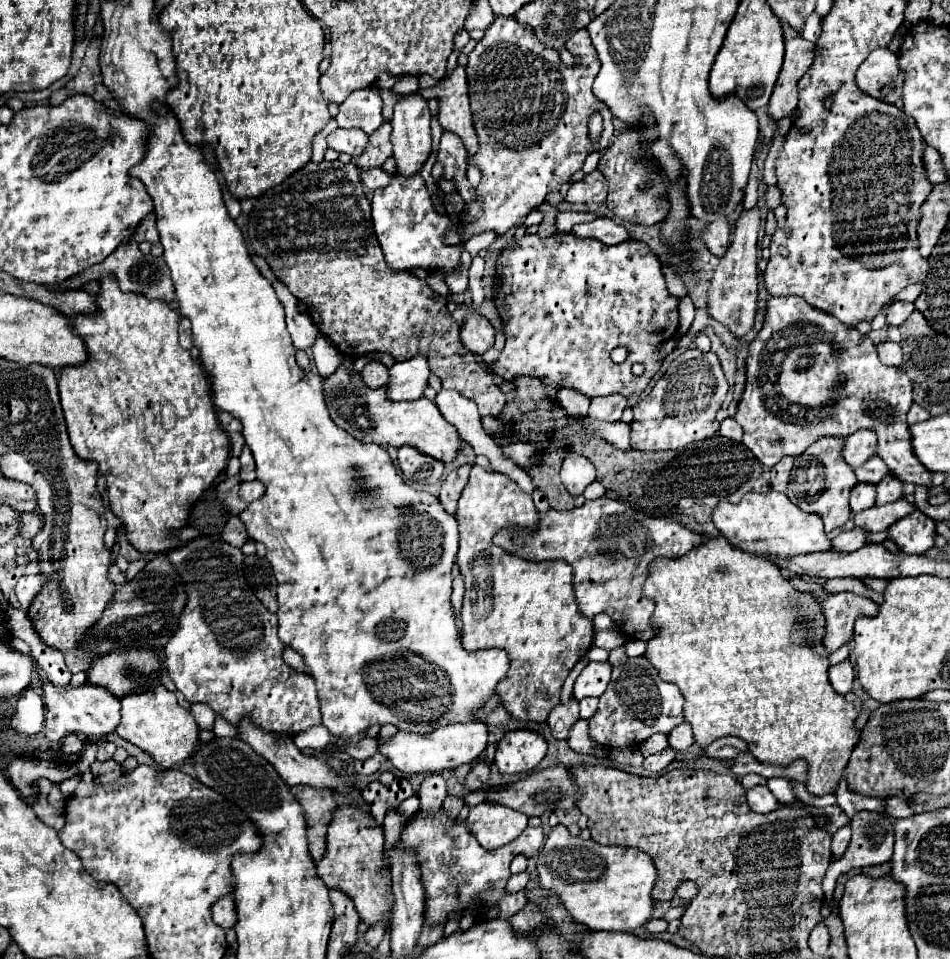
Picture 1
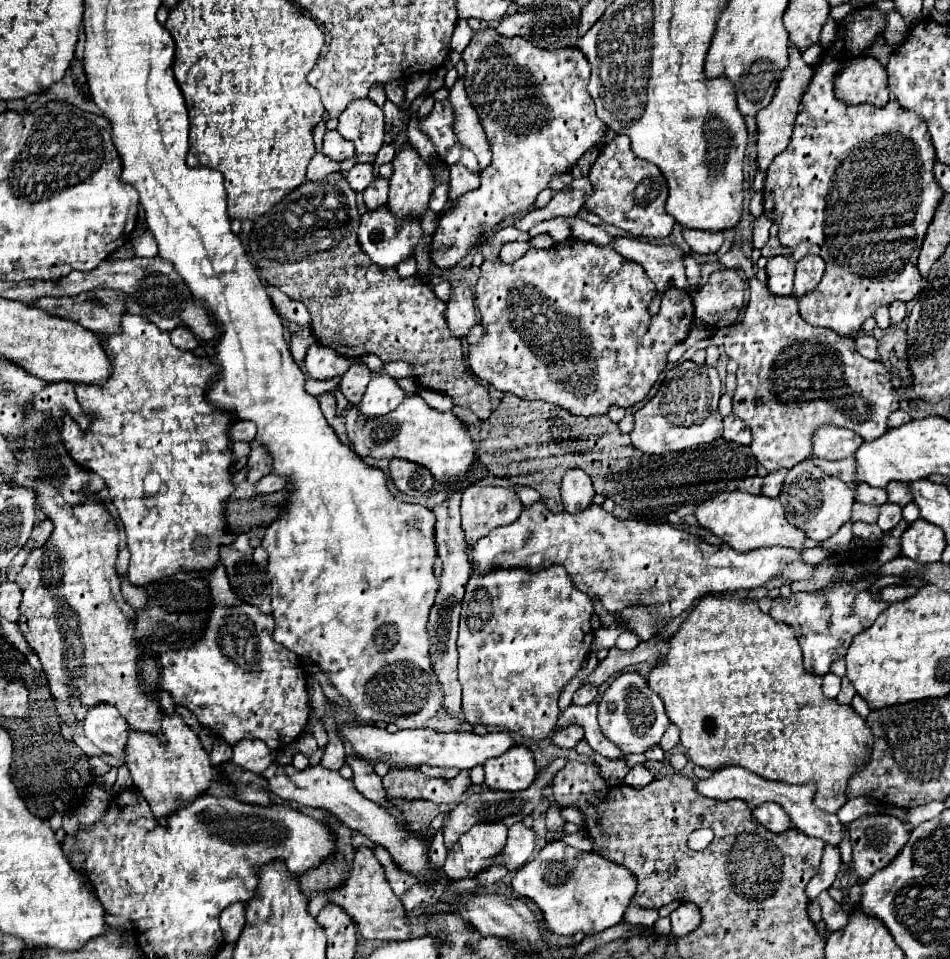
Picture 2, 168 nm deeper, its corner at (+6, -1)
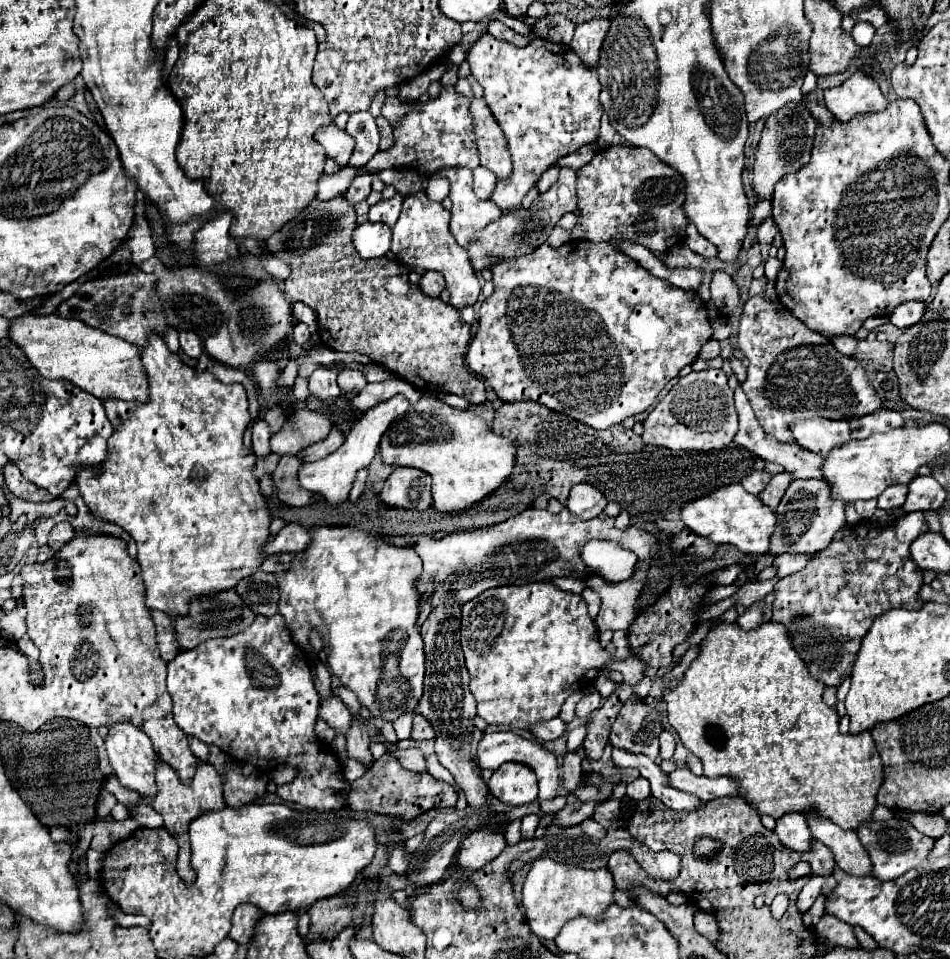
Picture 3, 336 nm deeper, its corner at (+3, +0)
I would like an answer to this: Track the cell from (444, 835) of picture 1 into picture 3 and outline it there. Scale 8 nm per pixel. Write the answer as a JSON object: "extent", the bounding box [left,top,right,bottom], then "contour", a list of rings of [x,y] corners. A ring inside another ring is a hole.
{"extent":[522,815,538,839],"contour":[[[526,815],[522,819],[522,839],[534,837],[534,831],[538,827],[538,815]]]}

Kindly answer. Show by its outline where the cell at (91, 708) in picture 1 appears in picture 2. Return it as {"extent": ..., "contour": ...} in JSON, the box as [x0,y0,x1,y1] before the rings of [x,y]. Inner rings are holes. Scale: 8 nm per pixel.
{"extent":[83,706,129,762],"contour":[[[95,706],[87,710],[87,718],[83,720],[83,728],[85,728],[85,736],[97,746],[101,748],[103,754],[115,756],[121,762],[125,762],[125,746],[127,746],[127,738],[129,738],[129,724],[125,722],[125,718],[117,712],[115,706]]]}

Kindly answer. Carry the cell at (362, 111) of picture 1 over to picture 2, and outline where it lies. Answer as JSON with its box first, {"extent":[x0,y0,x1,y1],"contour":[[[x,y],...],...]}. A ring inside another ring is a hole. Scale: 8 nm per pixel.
{"extent":[337,98,383,154],"contour":[[[369,98],[355,100],[339,116],[337,132],[351,140],[355,154],[377,154],[383,144],[383,110]]]}

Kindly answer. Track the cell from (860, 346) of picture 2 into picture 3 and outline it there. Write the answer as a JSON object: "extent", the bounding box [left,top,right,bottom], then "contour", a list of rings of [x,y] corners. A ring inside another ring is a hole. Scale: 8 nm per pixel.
{"extent":[832,335,858,355],"contour":[[[852,335],[834,337],[832,343],[834,343],[834,347],[836,347],[842,355],[854,355],[854,351],[856,351],[856,347],[858,347],[858,339],[852,337]]]}

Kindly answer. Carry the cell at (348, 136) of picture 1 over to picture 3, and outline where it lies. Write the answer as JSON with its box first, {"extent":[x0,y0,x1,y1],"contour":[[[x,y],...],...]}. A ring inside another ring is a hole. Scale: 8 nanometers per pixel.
{"extent":[314,123,354,165],"contour":[[[330,123],[328,127],[322,127],[314,137],[326,149],[326,155],[332,157],[338,165],[348,163],[352,149],[354,149],[354,139],[346,131],[338,129],[334,123]]]}

